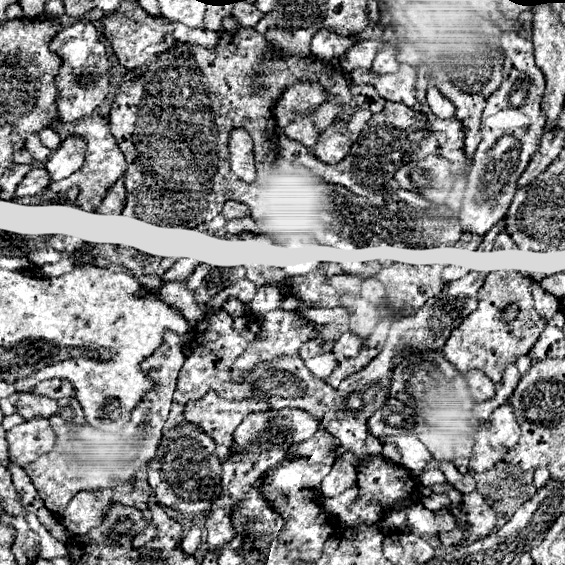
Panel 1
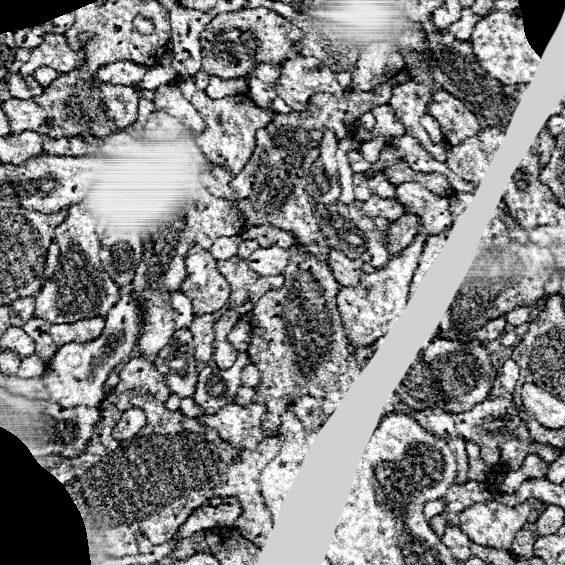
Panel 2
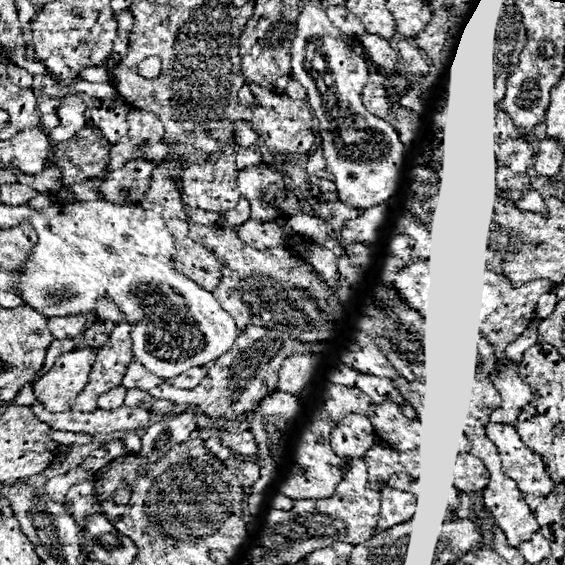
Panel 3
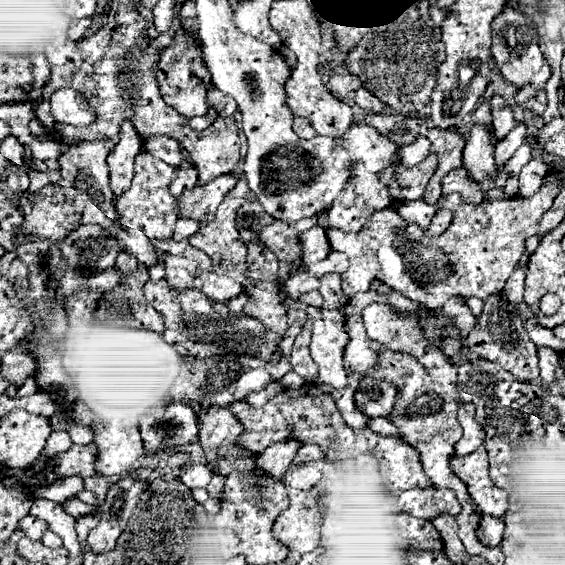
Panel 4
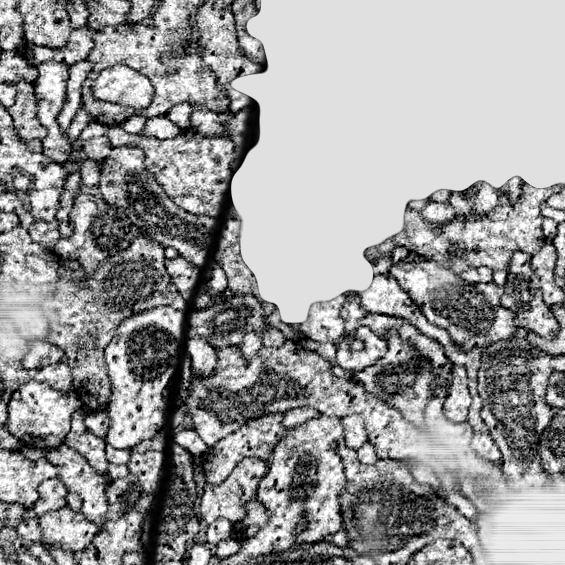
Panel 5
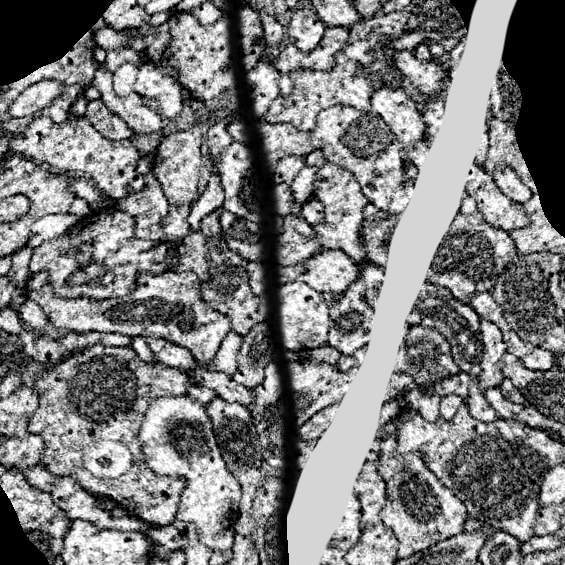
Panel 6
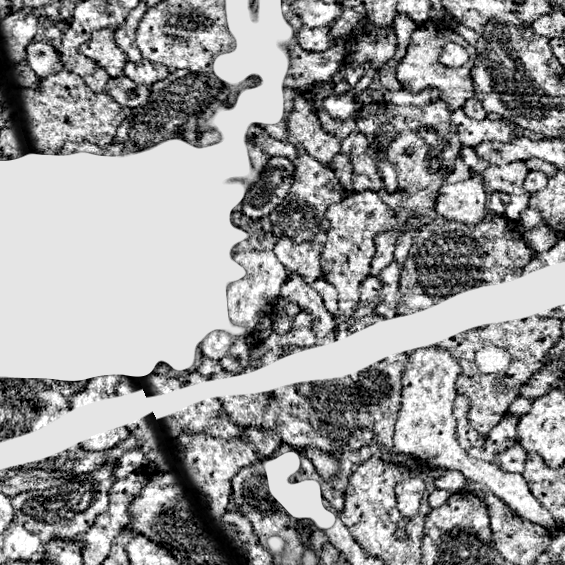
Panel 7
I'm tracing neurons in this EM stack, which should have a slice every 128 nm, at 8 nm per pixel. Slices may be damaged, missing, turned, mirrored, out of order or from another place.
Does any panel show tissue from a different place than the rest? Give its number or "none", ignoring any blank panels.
none

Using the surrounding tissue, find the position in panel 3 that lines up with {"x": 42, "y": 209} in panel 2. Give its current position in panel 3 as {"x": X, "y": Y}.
{"x": 505, "y": 90}

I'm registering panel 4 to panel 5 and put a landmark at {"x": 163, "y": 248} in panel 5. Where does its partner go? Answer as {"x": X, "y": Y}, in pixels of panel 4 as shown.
{"x": 143, "y": 279}

